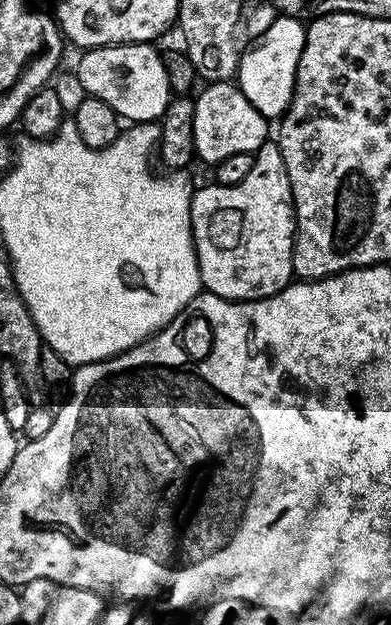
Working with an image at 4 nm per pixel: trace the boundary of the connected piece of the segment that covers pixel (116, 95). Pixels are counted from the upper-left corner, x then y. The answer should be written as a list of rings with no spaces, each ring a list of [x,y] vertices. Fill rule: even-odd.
[[[137,43],[134,45],[104,45],[100,49],[90,49],[79,54],[80,62],[74,65],[74,72],[78,75],[78,79],[82,79],[82,87],[86,87],[88,96],[102,99],[102,103],[110,103],[110,107],[114,107],[114,111],[120,118],[128,123],[156,123],[161,120],[166,111],[170,100],[170,90],[168,88],[168,72],[164,66],[164,58],[161,50],[156,50],[157,46],[152,43]]]

